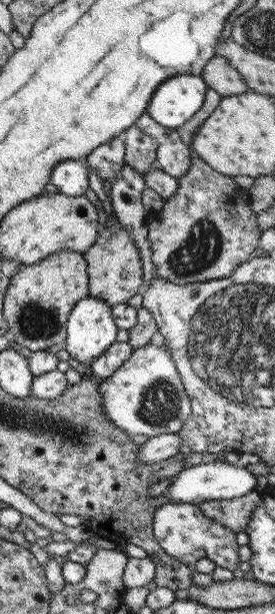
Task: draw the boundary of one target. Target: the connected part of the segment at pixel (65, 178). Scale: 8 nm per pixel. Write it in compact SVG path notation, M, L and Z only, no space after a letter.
M62 160L51 171L49 183L65 196L84 195L88 187L87 171L82 161Z

